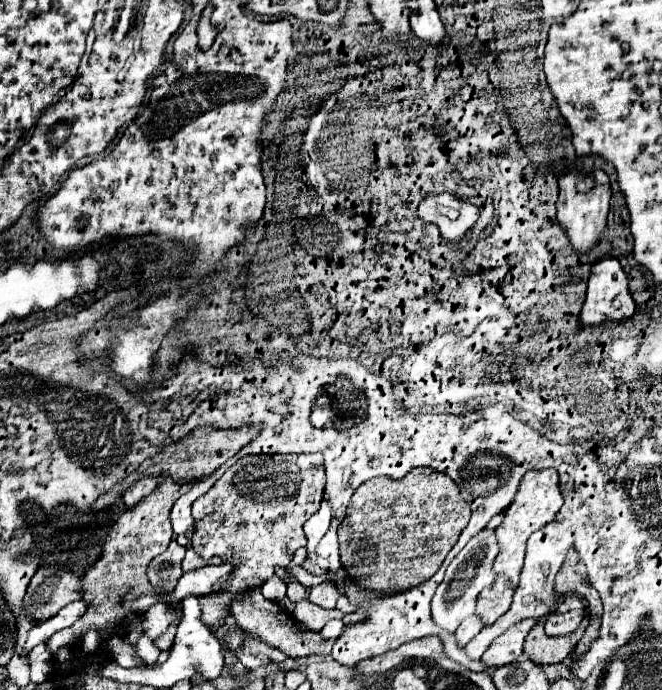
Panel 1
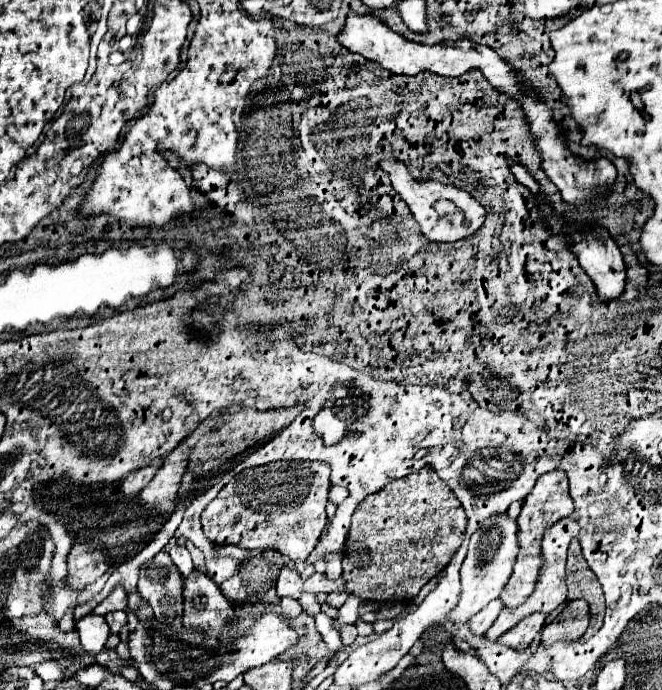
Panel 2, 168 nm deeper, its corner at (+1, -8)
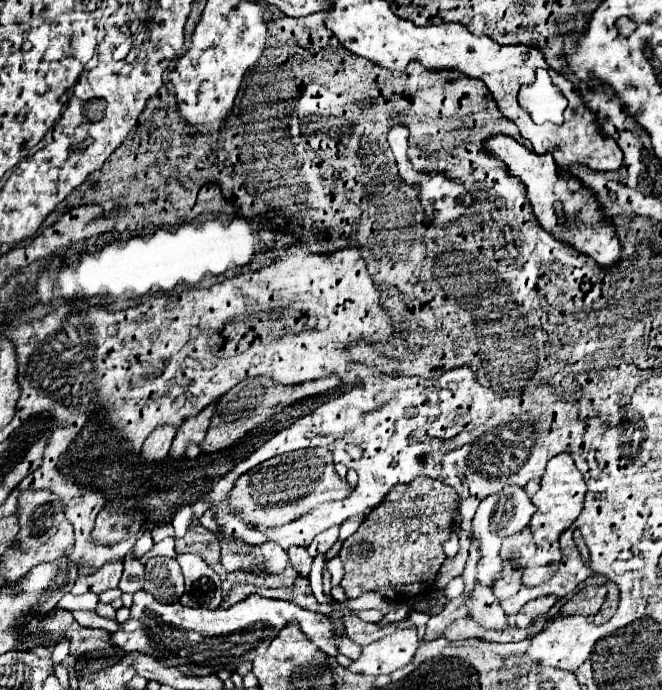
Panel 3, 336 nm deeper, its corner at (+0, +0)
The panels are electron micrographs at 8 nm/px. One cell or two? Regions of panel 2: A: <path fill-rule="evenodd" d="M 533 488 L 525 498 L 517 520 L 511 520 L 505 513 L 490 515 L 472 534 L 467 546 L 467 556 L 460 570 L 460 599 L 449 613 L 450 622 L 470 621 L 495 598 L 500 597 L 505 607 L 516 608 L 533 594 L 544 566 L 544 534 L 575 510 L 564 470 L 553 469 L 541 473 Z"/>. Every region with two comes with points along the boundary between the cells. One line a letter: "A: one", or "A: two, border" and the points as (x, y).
A: two, border (517, 520), (518, 554), (513, 563), (511, 574), (499, 596)

